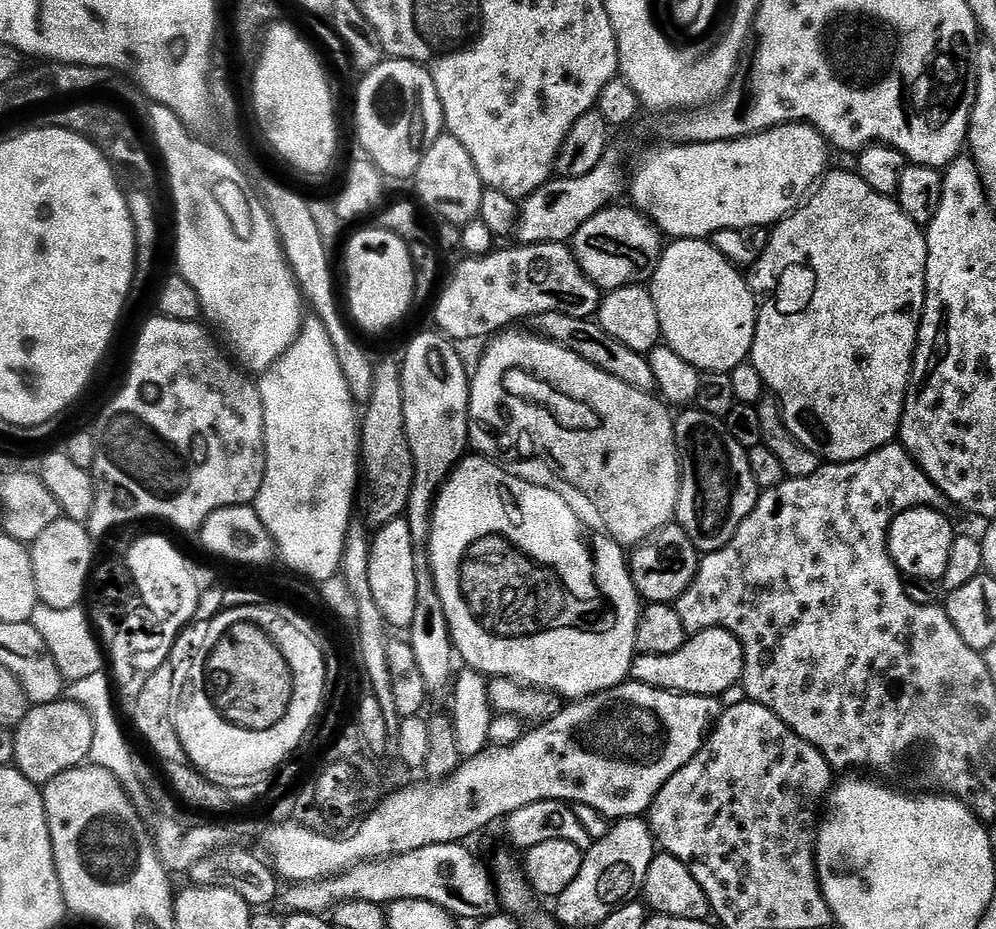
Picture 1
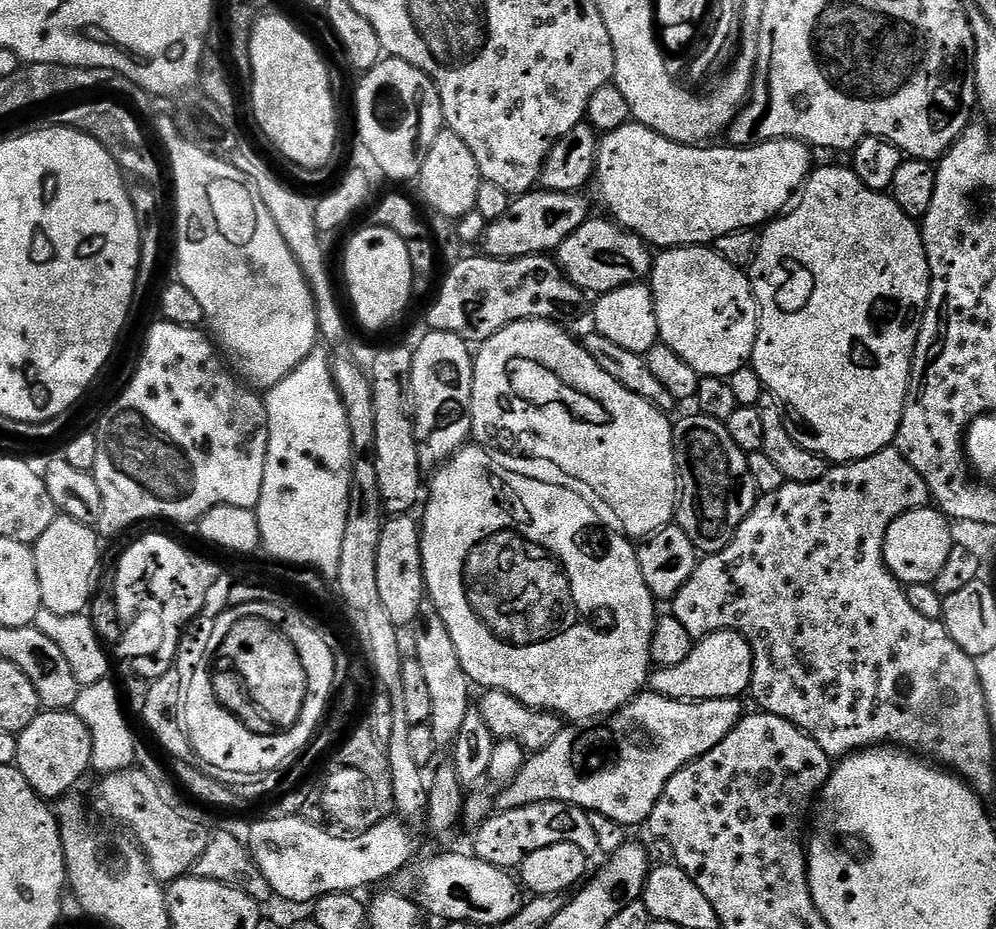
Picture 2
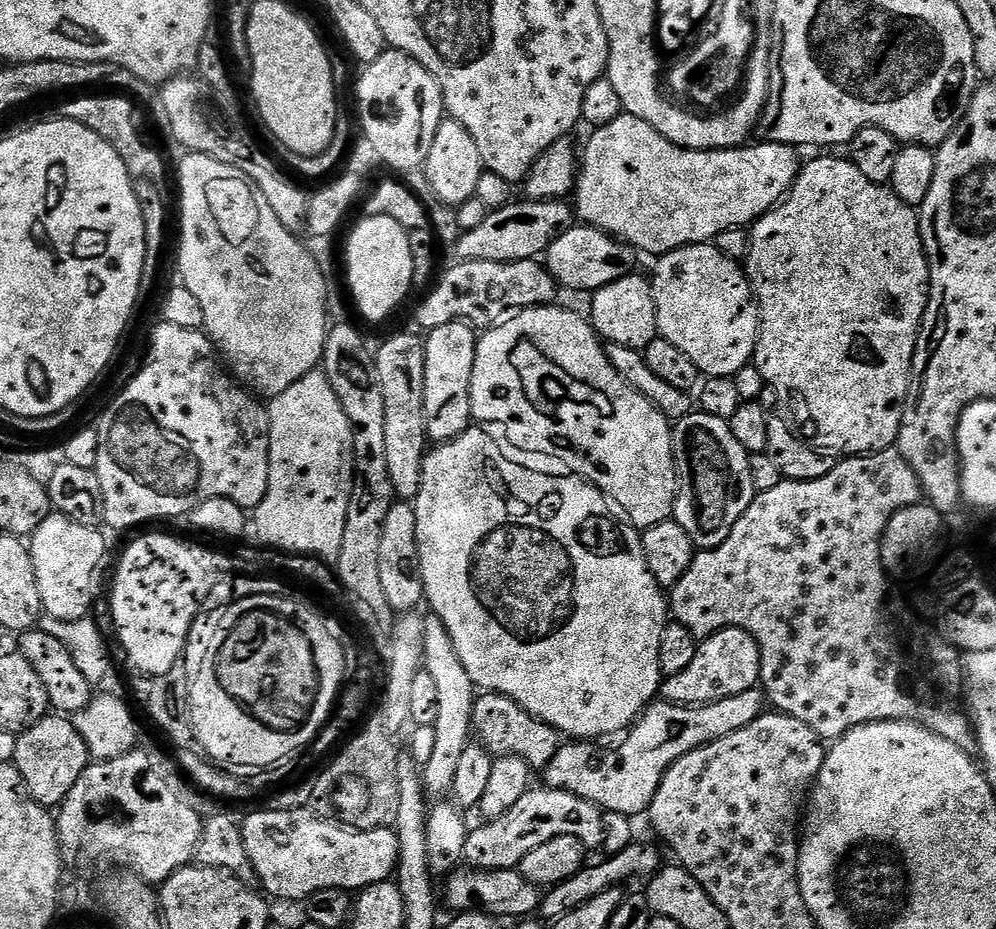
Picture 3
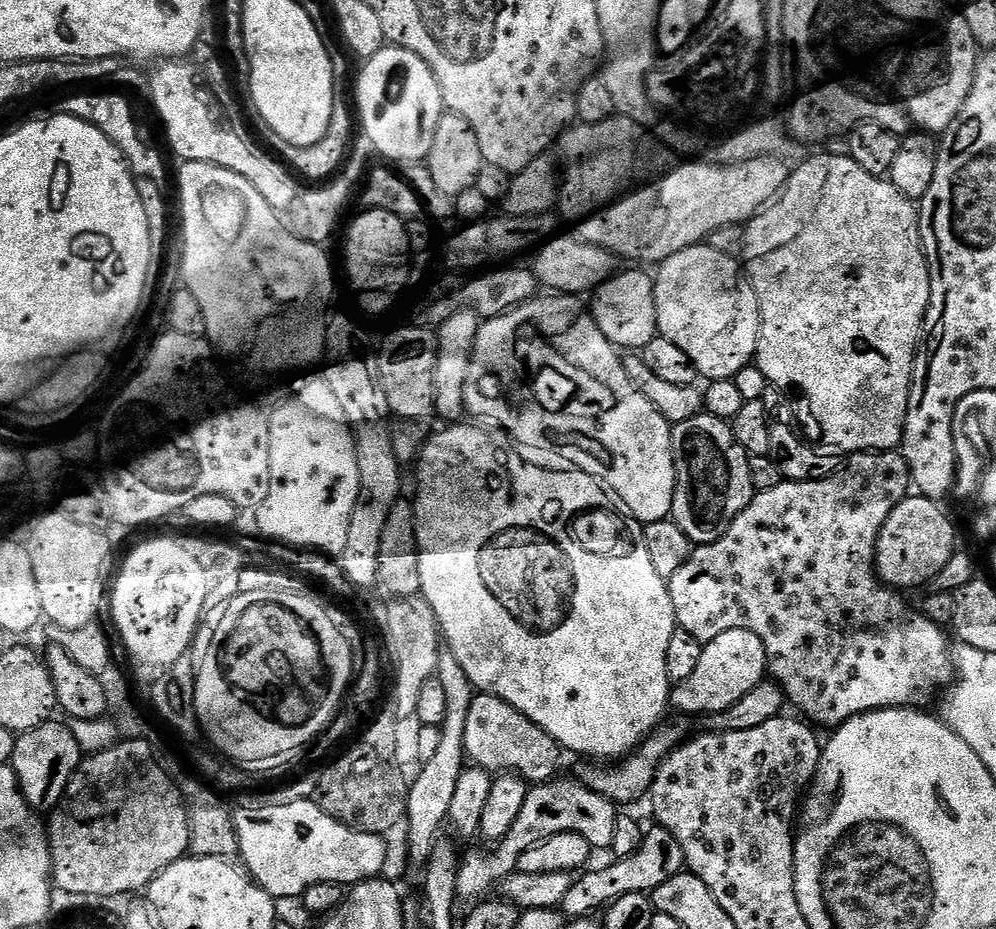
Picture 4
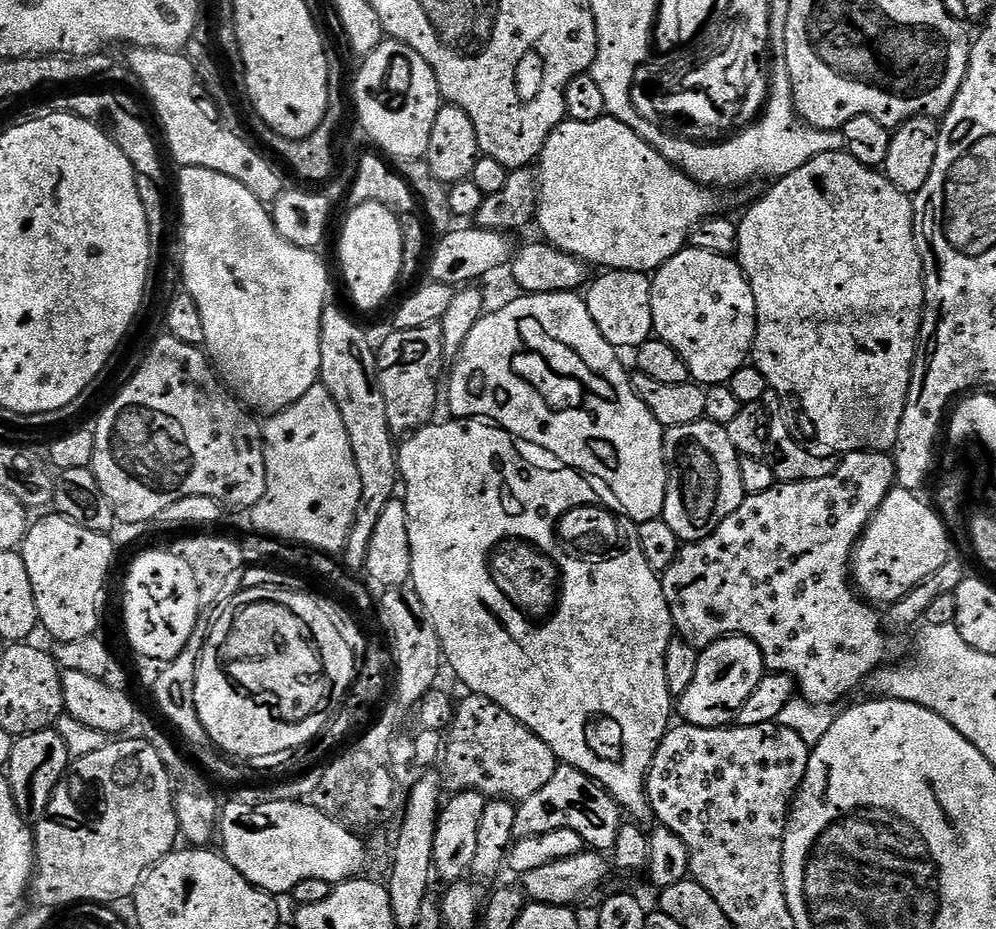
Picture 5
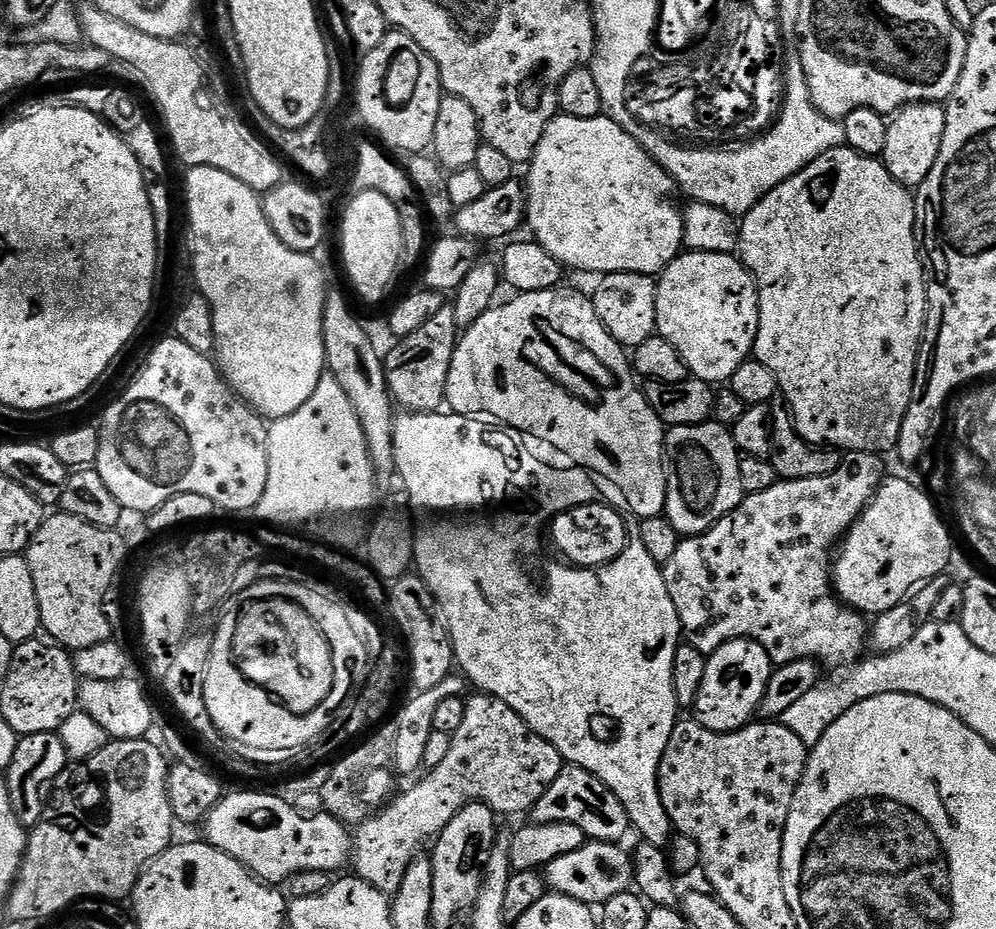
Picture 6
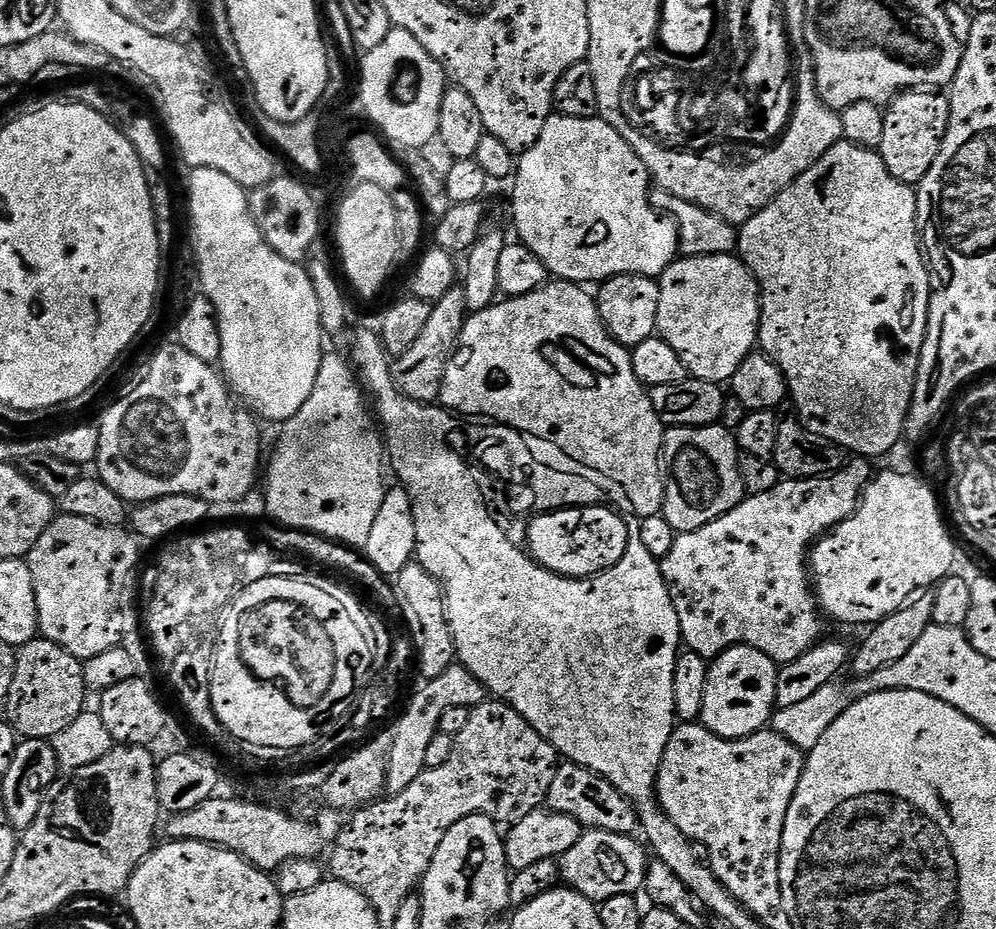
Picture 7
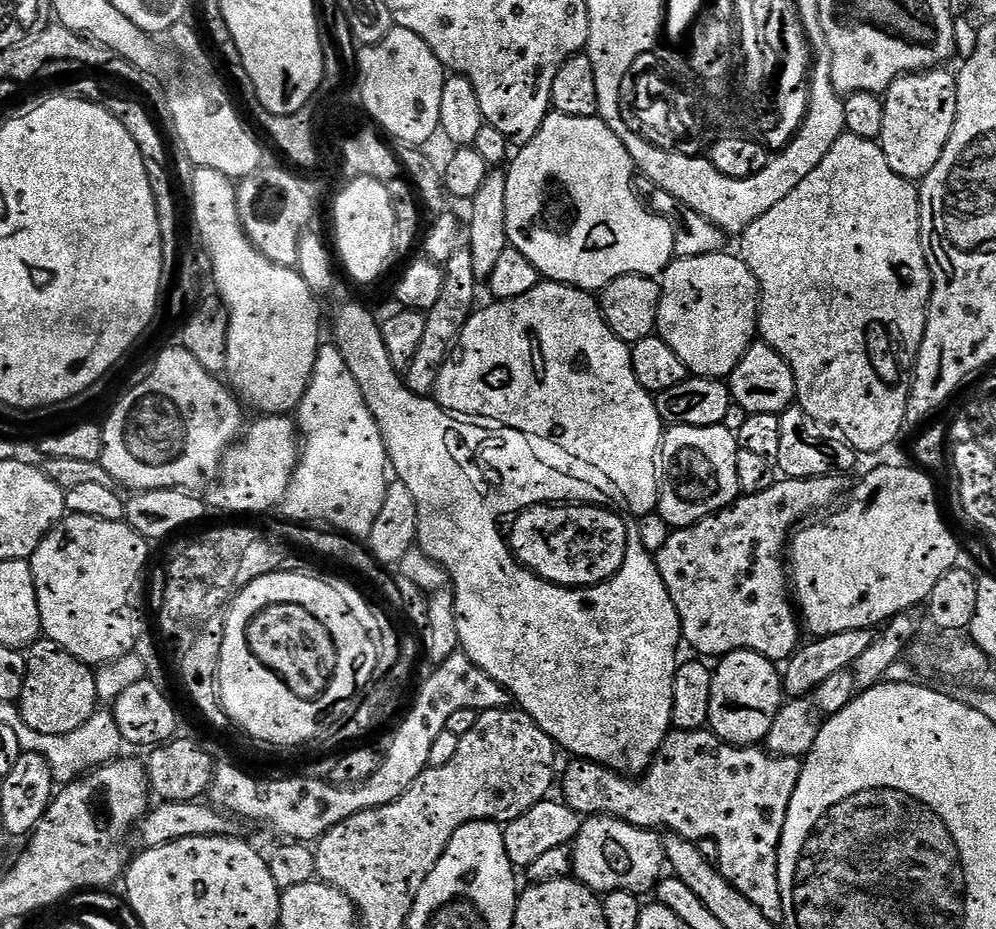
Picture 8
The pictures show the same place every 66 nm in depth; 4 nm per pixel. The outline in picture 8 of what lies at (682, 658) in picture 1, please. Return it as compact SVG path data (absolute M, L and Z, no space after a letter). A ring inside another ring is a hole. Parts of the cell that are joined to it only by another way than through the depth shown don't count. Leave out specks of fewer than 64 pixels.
M743 648L742 650L738 650L737 652L729 652L728 655L719 657L718 663L720 665L715 665L713 674L712 674L712 690L710 692L710 718L707 722L707 727L711 729L711 731L716 733L716 737L720 740L724 740L728 744L734 744L737 746L760 746L765 743L768 739L768 735L770 734L770 728L774 726L774 720L778 718L778 714L780 713L780 707L786 703L786 693L784 690L784 682L782 679L782 672L779 667L773 661L766 659L762 654L758 654L757 652L751 652L750 650L746 650Z

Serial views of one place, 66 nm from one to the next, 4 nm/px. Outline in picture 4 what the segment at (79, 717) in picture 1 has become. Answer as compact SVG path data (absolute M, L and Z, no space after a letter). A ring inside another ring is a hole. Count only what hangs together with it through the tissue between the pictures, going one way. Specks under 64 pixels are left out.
M49 722L23 733L16 741L10 761L20 780L20 793L37 814L51 813L59 804L82 759L82 751L70 728L56 723Z

